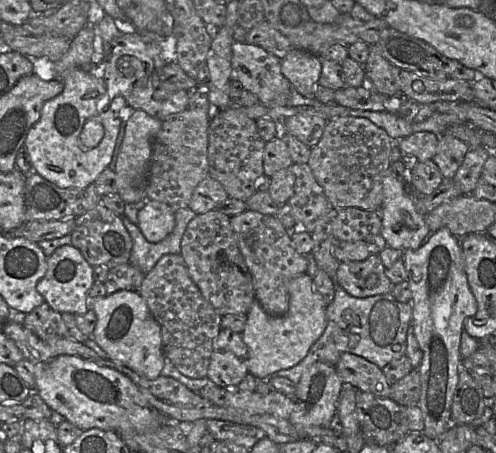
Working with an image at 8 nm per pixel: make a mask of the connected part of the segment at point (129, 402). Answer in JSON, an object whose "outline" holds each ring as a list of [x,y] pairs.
{"outline":[[[60,355],[36,365],[35,392],[53,410],[82,430],[99,428],[119,435],[146,434],[174,420],[150,405],[125,374],[77,356]]]}

